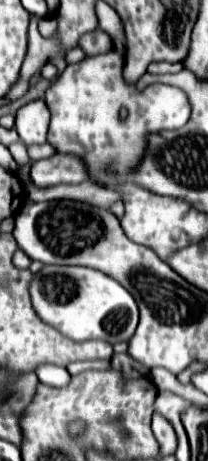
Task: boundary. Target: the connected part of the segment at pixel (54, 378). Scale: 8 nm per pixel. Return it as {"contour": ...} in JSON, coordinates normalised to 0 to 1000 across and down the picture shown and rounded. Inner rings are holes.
{"contour":[[[192,790],[173,798],[173,816],[192,829],[240,833],[240,837],[317,837],[317,829],[337,829],[327,803],[260,790]]]}

